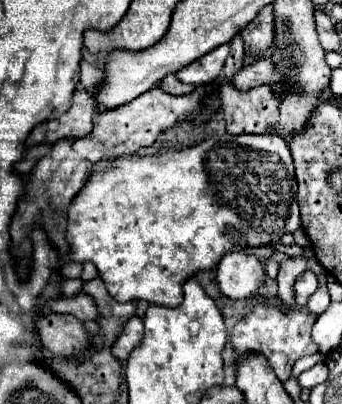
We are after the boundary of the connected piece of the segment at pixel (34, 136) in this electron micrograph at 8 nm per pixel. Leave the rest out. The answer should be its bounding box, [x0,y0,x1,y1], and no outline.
[26,91,98,147]

